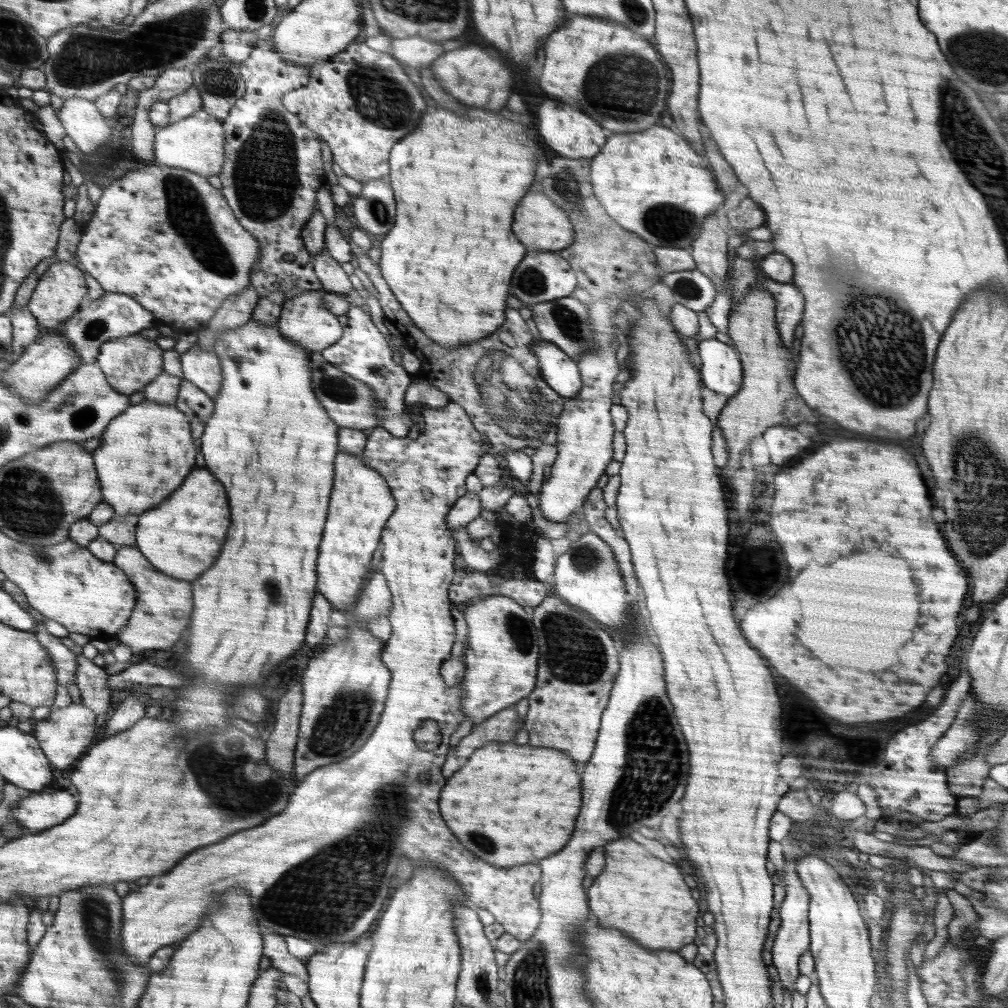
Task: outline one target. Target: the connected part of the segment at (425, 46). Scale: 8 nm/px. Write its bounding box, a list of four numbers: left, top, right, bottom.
[390,36,446,68]

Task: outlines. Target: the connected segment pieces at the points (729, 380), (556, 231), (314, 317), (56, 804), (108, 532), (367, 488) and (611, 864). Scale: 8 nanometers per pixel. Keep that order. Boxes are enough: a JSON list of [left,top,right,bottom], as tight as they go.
[[699,337,743,398],[516,194,573,251],[278,290,343,353],[11,790,76,833],[99,516,139,549],[320,452,397,610],[588,838,700,950]]

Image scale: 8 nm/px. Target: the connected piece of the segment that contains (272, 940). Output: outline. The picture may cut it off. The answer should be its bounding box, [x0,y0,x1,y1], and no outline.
[264,930,309,982]

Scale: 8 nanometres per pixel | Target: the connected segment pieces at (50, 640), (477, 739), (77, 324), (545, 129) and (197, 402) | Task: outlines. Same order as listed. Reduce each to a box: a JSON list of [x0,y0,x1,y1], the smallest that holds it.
[[30,609,78,687],[455,705,525,758],[61,292,157,366],[540,102,606,158],[175,379,215,423]]

